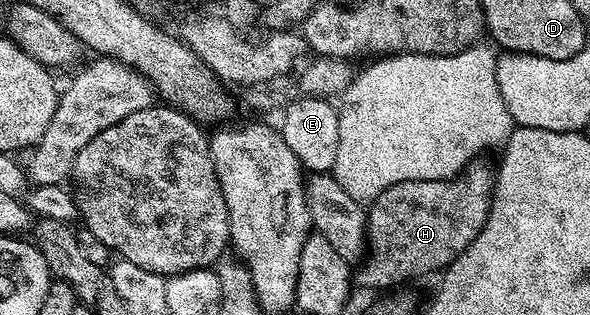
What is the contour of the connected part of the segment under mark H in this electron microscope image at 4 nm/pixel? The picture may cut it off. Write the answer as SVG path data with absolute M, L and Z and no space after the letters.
M475 162L470 164L460 176L456 176L452 180L409 180L408 182L396 182L396 186L388 186L388 190L381 192L369 205L366 213L366 243L368 245L368 251L361 261L360 267L362 267L362 269L360 269L359 272L357 269L357 283L359 280L366 288L390 288L388 290L394 290L399 286L409 285L406 283L408 283L409 280L416 279L417 276L426 276L429 272L438 274L449 268L450 263L478 237L490 213L490 199L494 197L494 178L496 172L491 165L489 168L488 165L482 163L483 162Z

